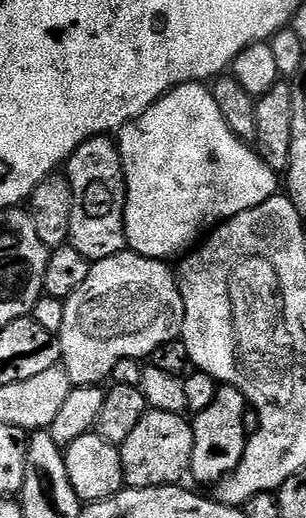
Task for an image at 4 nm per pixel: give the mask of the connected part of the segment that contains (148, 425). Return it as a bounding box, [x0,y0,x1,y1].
[120,409,194,489]

